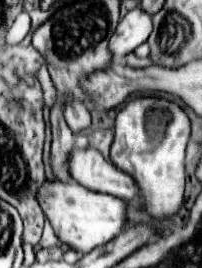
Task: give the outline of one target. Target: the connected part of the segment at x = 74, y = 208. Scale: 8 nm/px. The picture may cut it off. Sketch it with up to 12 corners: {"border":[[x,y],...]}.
{"border":[[77,182],[39,204],[69,248],[91,252],[129,224],[127,204]]}

